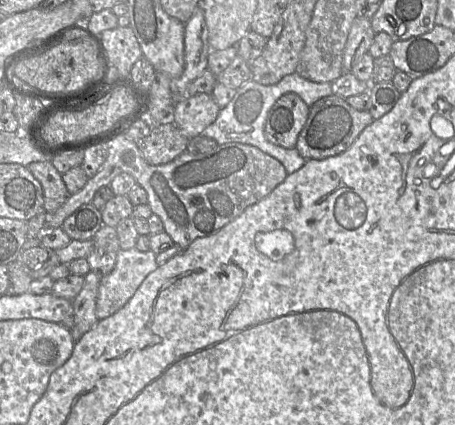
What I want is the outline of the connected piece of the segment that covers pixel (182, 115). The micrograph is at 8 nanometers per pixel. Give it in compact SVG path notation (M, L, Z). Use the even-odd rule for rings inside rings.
M200 93L178 99L173 113L173 123L188 138L202 135L206 127L217 118L221 108L212 93Z

